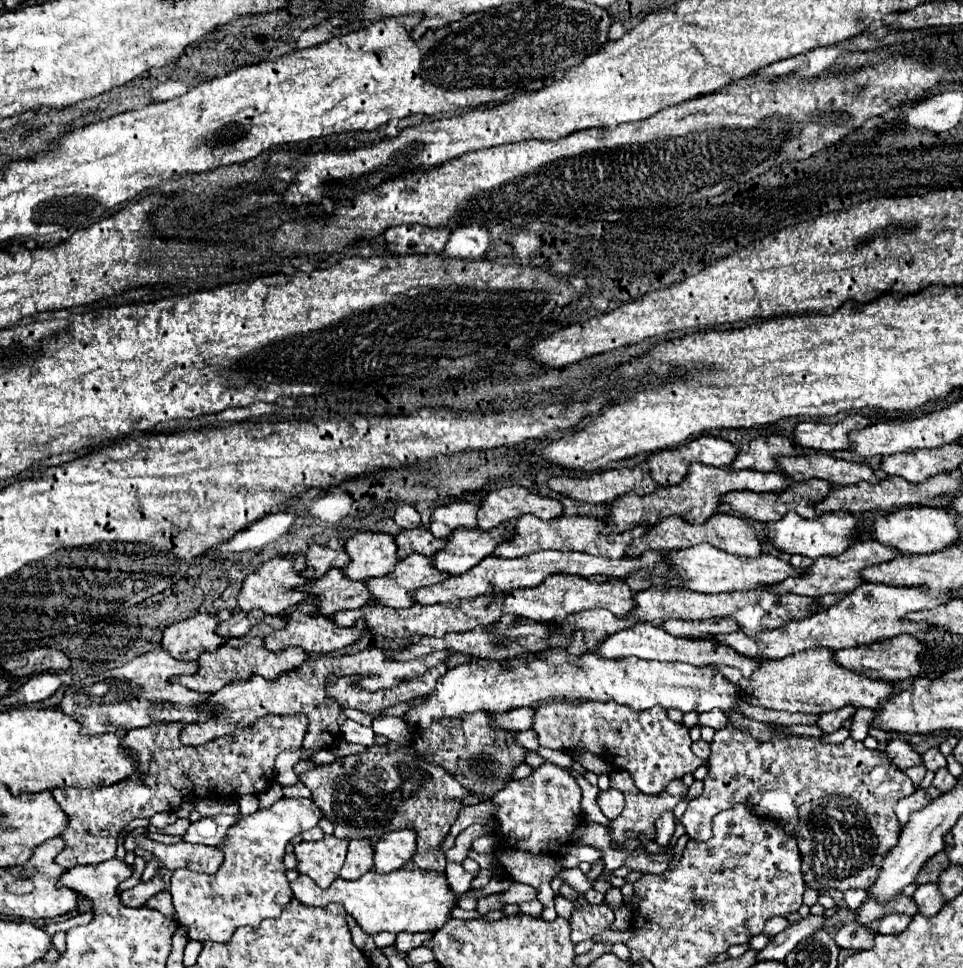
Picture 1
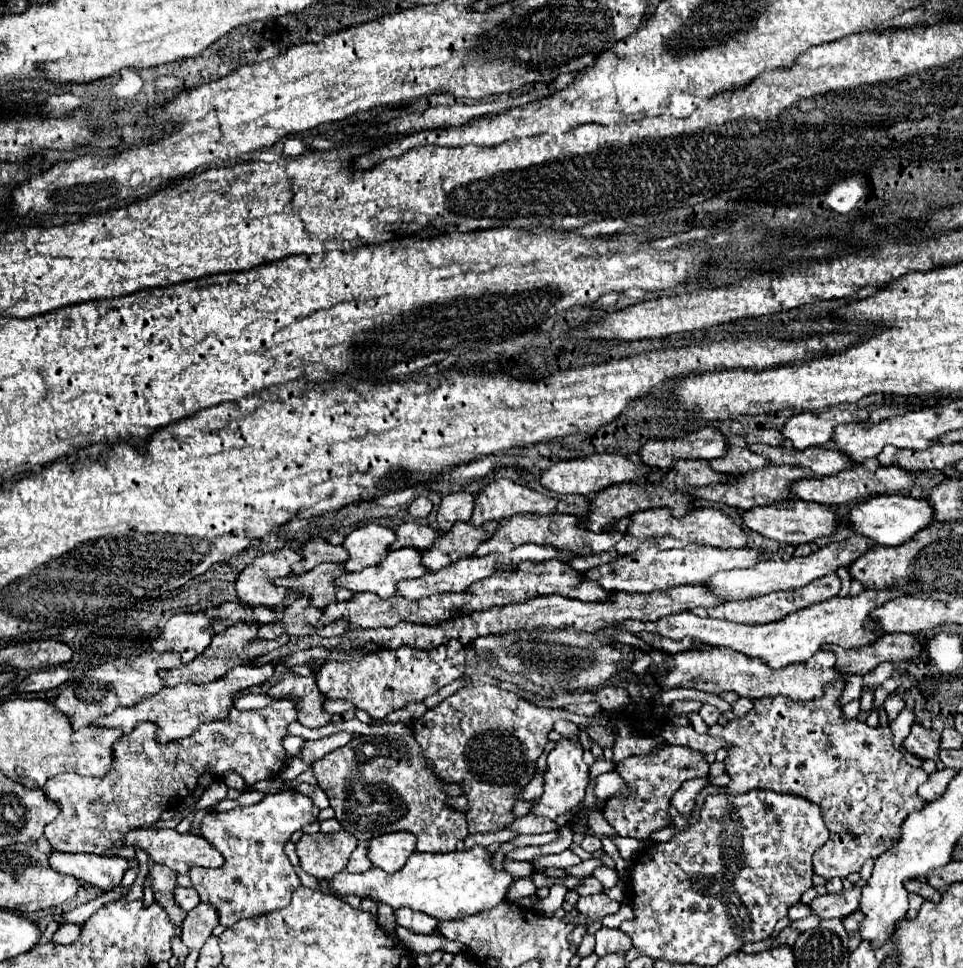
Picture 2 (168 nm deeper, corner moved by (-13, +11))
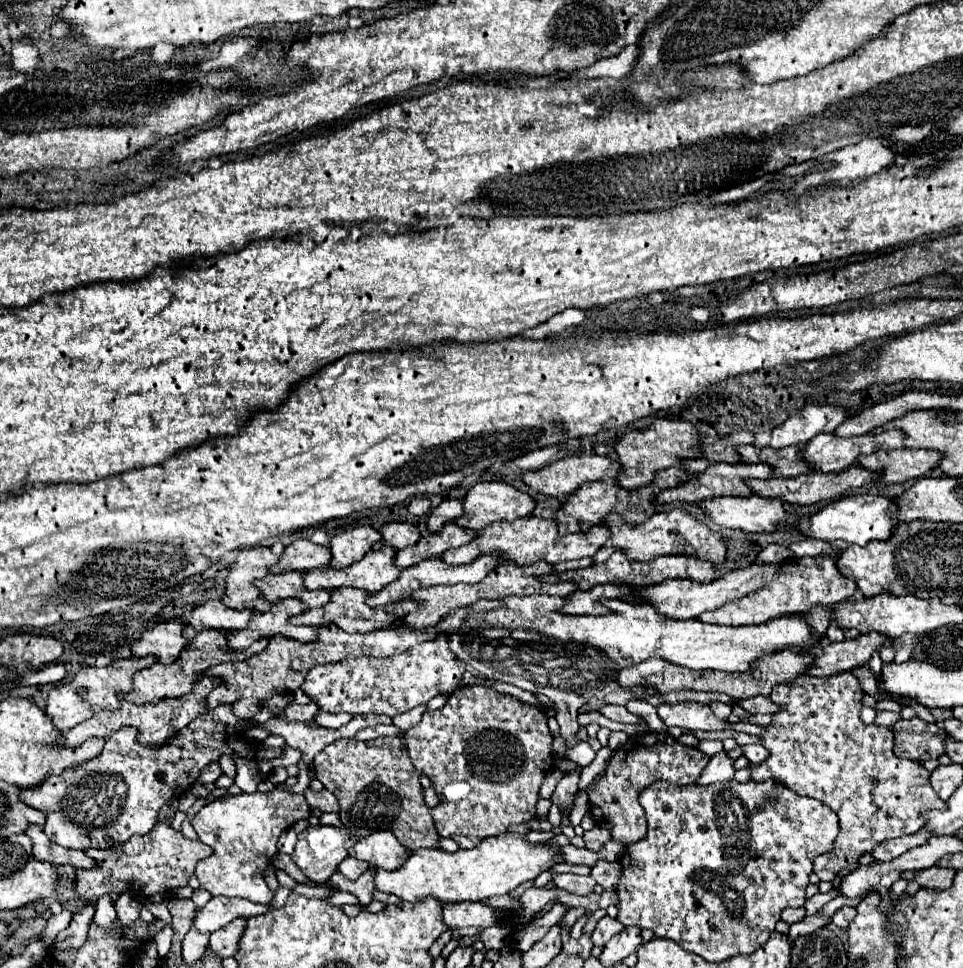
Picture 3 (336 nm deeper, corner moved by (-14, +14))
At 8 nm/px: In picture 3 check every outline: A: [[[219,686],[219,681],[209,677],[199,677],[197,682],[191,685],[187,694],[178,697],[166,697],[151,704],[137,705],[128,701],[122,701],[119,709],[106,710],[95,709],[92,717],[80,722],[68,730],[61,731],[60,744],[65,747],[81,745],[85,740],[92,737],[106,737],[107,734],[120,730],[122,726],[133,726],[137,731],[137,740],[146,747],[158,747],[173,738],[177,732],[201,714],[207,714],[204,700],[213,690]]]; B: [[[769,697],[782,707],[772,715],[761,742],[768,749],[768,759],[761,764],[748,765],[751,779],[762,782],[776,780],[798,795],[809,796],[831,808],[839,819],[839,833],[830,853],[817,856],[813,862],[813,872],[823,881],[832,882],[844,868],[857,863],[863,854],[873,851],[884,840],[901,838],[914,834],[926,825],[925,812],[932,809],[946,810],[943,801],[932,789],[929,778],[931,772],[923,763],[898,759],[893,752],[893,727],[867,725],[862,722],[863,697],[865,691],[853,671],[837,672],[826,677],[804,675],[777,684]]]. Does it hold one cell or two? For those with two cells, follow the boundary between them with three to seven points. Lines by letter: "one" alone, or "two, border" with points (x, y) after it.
A: one
B: one

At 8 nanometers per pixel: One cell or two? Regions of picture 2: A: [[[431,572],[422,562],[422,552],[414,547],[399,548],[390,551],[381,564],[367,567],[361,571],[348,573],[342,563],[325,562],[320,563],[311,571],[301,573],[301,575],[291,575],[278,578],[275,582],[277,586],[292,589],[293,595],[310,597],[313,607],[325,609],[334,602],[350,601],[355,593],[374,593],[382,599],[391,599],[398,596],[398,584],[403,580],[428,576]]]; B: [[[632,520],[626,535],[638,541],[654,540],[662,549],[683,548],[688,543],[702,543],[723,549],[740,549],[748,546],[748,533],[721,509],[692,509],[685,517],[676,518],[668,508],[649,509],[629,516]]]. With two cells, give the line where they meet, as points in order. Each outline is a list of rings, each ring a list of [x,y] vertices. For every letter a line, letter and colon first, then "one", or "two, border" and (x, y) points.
A: two, border (347, 572), (340, 576), (335, 583), (350, 589), (354, 593)
B: one

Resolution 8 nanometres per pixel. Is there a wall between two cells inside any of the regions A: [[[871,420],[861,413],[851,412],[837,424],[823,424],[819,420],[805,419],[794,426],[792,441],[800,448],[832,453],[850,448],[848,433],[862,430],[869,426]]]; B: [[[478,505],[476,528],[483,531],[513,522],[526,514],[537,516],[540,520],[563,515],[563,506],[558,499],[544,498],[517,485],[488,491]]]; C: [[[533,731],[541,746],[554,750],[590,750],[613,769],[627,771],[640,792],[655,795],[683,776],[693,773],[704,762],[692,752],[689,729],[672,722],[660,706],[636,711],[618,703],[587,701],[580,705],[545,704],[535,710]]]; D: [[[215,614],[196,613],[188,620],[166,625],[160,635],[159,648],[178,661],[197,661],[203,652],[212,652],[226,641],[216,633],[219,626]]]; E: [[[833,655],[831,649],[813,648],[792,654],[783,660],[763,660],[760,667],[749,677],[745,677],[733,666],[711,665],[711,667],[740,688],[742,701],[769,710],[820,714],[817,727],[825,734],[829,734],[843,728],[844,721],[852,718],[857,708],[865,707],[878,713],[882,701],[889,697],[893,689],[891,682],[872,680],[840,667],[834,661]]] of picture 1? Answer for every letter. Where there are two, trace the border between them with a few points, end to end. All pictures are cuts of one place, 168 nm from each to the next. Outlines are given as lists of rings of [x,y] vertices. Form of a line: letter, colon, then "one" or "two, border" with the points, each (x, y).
A: one
B: one
C: one
D: one
E: two, border (855, 709), (848, 703), (820, 715)

